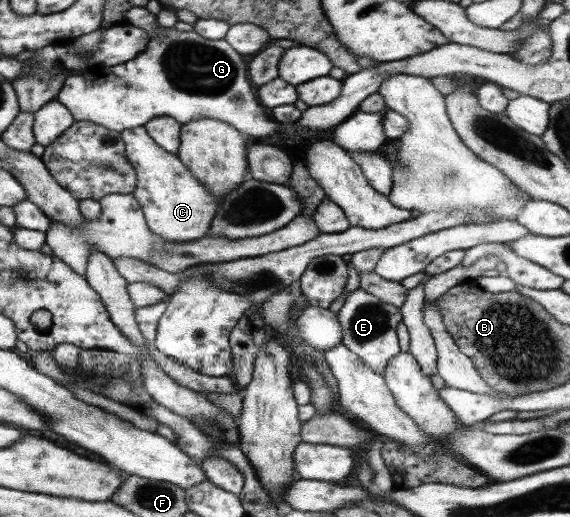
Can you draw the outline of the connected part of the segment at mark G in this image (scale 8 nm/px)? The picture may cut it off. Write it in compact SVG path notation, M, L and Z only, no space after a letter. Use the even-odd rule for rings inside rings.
M175 27L157 29L155 35L149 38L144 52L127 63L107 68L97 67L68 76L56 98L71 111L76 121L87 120L117 132L144 126L149 120L159 116L171 116L181 125L187 121L211 117L231 124L251 142L273 134L297 131L297 124L295 128L291 128L294 123L271 120L263 112L257 99L248 75L247 62L225 39L209 40L195 31L181 31Z

